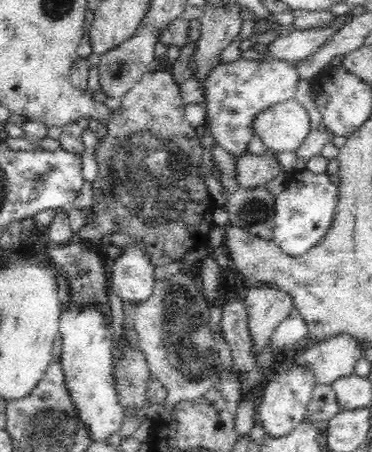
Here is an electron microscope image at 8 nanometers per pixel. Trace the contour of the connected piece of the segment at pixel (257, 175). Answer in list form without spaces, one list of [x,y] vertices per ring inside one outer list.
[[[269,150],[268,154],[263,155],[245,153],[236,160],[235,177],[238,187],[255,189],[264,187],[267,181],[282,173],[280,171],[274,151]]]

